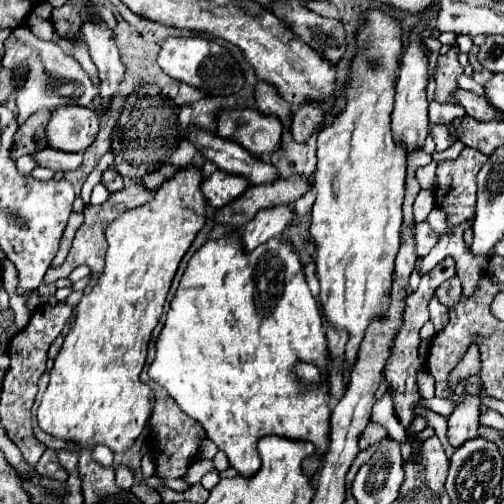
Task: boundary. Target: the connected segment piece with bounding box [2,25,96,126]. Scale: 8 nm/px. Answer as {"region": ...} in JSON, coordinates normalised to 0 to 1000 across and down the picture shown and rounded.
{"region":[[[56,50],[32,54],[16,77],[8,81],[12,121],[4,121],[8,137],[20,137],[24,149],[40,149],[40,161],[28,161],[32,208],[36,208],[34,244],[46,248],[75,216],[107,216],[119,208],[163,208],[179,212],[190,181],[143,109],[131,109],[111,81],[75,77]]]}

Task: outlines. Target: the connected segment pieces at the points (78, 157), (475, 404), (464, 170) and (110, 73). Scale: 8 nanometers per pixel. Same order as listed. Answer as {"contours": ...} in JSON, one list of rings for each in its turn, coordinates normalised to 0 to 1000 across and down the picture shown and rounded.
{"contours":[[[[75,296],[60,308],[79,331],[95,331],[103,339],[143,339],[155,335],[163,323],[163,304],[131,304],[111,296]]],[[[921,776],[917,796],[905,800],[897,823],[889,827],[889,875],[897,887],[917,883],[925,871],[948,867],[952,847],[952,788]]],[[[921,296],[909,315],[881,315],[869,323],[865,339],[865,379],[861,379],[861,411],[885,423],[885,438],[897,446],[909,446],[940,427],[940,403],[944,403],[944,347],[956,335],[956,327],[968,319],[960,304],[948,296]]],[[[171,42],[163,54],[163,69],[179,93],[179,113],[194,133],[198,188],[202,188],[202,208],[210,216],[218,192],[230,185],[230,165],[246,149],[246,129],[238,121],[234,93],[222,77],[218,58],[202,58],[194,46]]]]}

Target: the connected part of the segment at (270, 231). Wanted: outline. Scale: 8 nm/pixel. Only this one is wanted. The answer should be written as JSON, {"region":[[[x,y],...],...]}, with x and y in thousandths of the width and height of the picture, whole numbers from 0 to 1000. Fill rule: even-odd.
{"region":[[[552,407],[552,411],[532,411],[512,419],[512,427],[488,442],[480,454],[480,478],[488,494],[504,494],[532,474],[560,466],[560,458],[571,450],[579,438],[579,407]]]}

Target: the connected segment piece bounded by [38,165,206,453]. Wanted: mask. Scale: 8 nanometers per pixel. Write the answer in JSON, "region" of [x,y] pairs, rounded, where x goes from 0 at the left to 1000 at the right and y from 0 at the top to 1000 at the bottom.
{"region":[[[373,327],[369,335],[357,335],[341,355],[325,359],[313,371],[302,399],[246,419],[210,454],[210,530],[190,569],[175,585],[167,585],[151,609],[151,641],[131,665],[127,685],[107,716],[107,728],[99,736],[99,760],[75,808],[79,851],[107,867],[139,875],[151,895],[163,895],[163,887],[183,895],[190,883],[210,883],[222,899],[246,899],[286,855],[302,823],[310,800],[306,776],[278,756],[278,736],[290,720],[298,661],[317,633],[325,593],[333,585],[353,522],[373,498],[397,450],[405,446],[409,395],[397,379],[397,359],[401,347],[389,331]]]}

